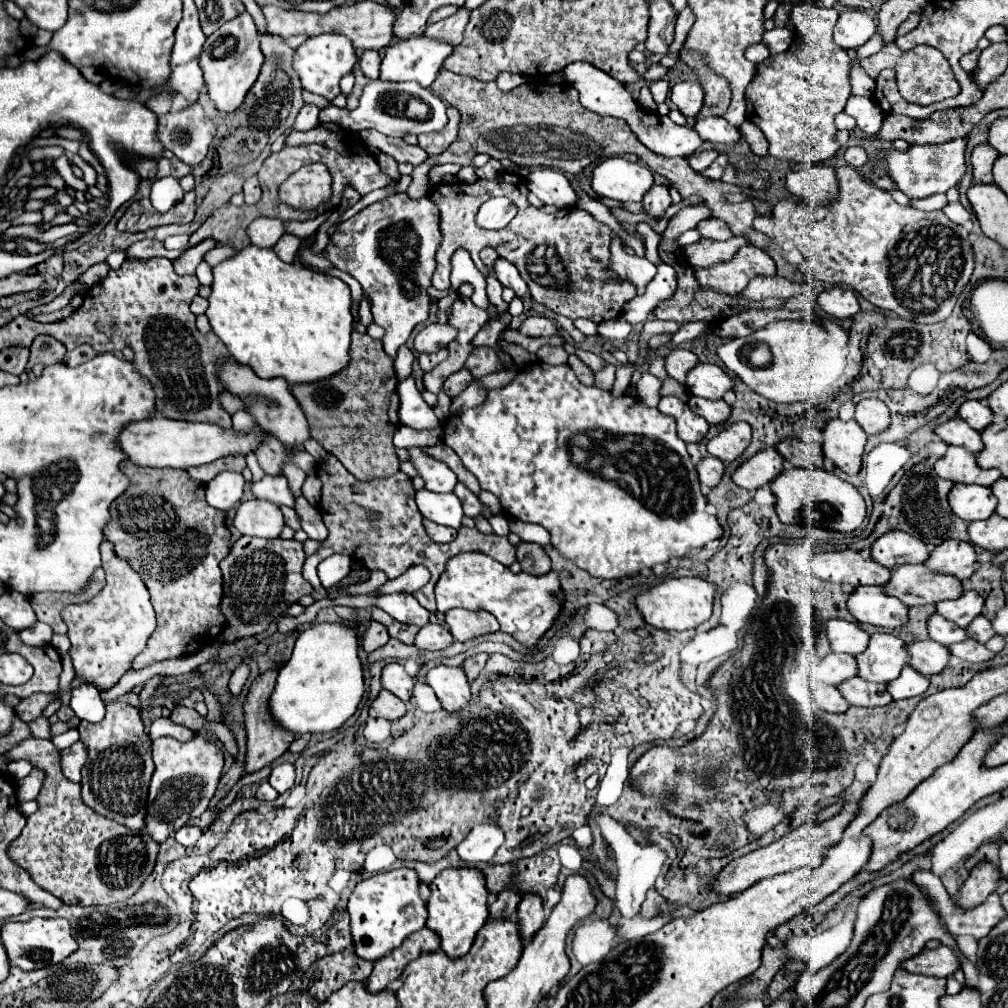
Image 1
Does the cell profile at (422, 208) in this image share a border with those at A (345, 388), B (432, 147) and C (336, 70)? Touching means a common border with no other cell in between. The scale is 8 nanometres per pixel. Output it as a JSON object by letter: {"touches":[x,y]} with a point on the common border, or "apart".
{"A":{"touches":[385,351]},"B":"apart","C":"apart"}

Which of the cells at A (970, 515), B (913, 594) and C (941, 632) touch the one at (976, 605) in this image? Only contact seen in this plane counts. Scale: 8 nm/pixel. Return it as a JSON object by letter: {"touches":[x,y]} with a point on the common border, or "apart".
{"A":"apart","B":{"touches":[951,599]},"C":{"touches":[949,620]}}

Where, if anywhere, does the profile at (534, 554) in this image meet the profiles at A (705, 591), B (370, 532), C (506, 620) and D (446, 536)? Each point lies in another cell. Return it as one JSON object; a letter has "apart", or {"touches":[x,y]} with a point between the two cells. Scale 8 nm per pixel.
{"A":"apart","B":{"touches":[515,554]},"C":{"touches":[536,574]},"D":"apart"}

